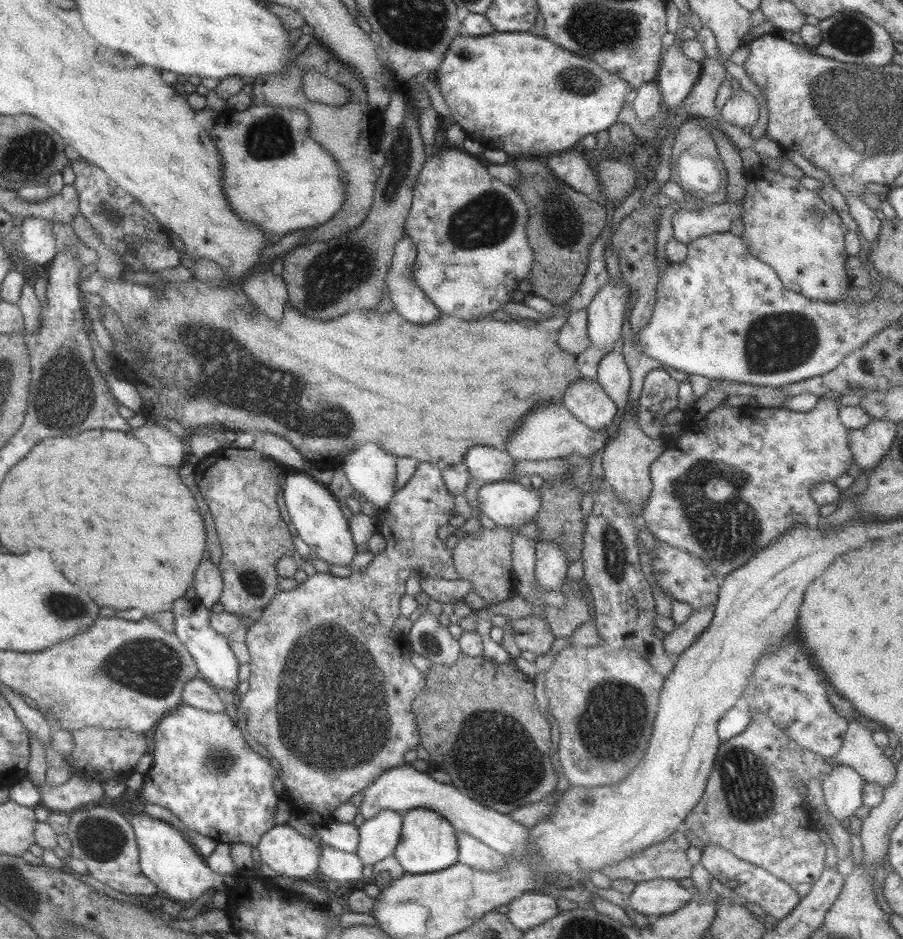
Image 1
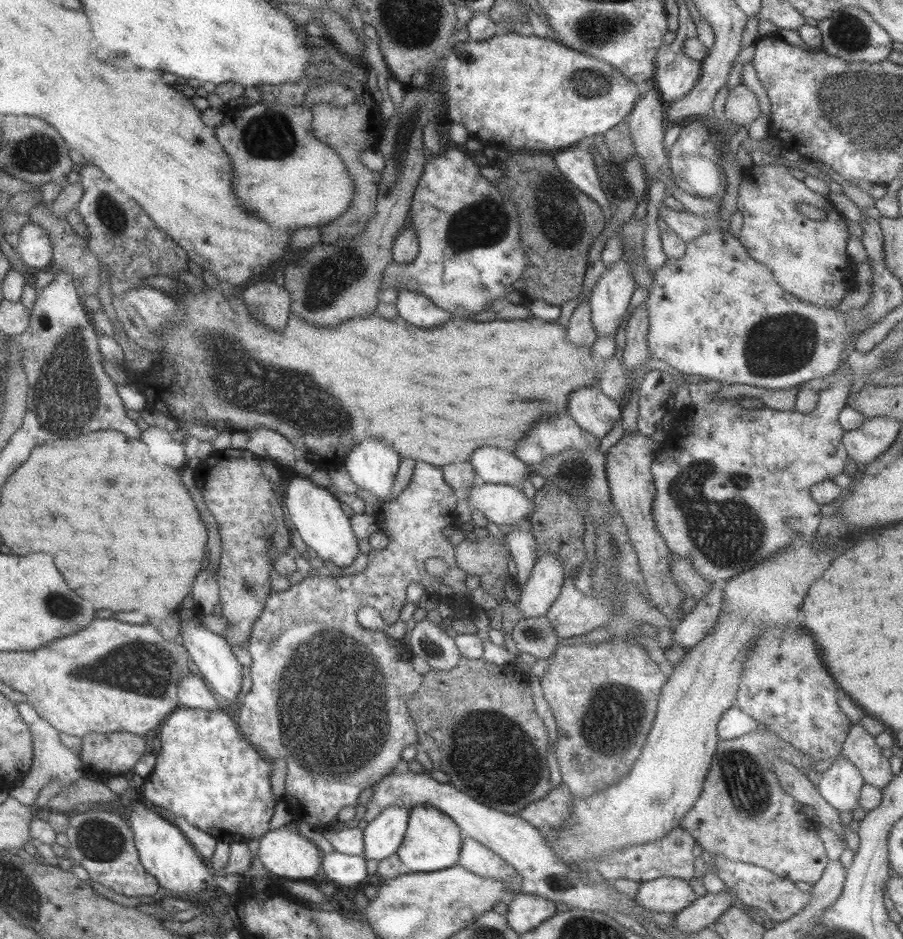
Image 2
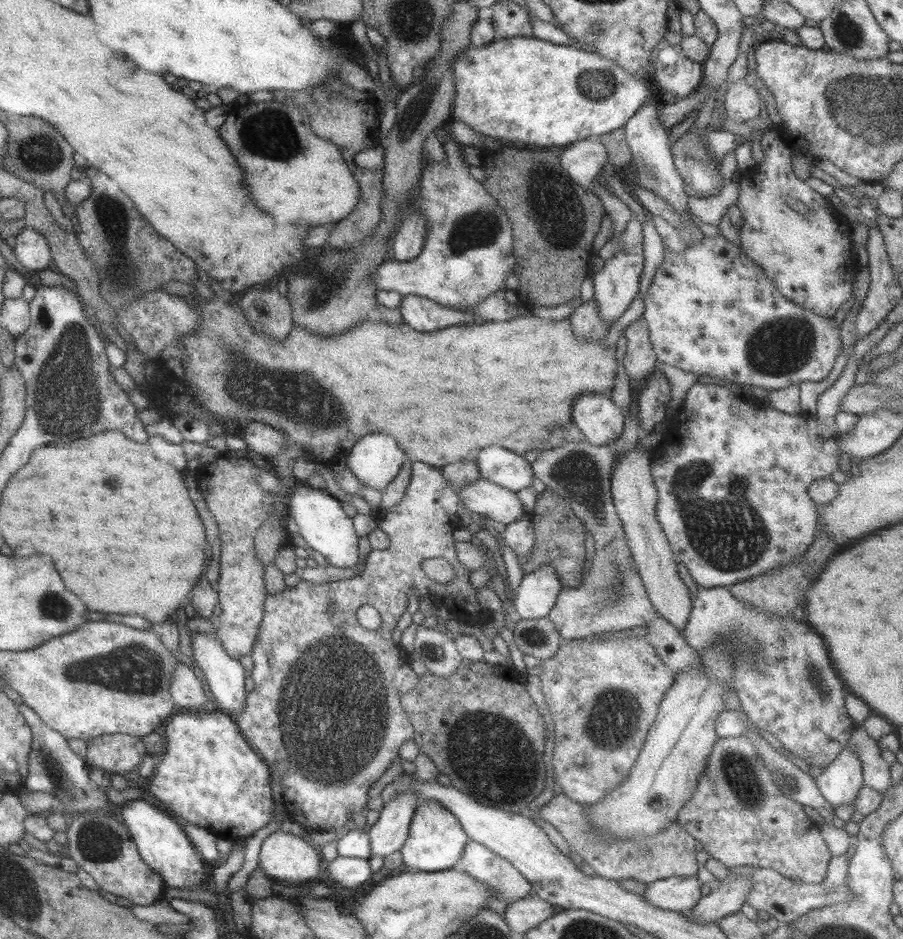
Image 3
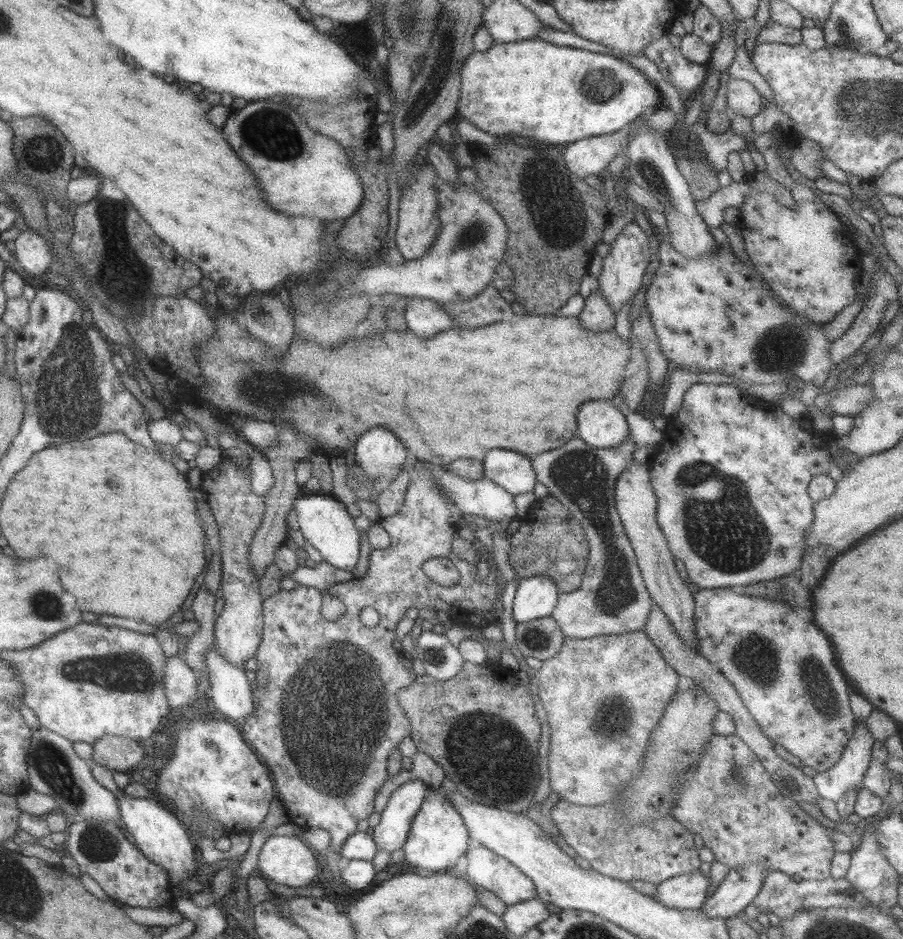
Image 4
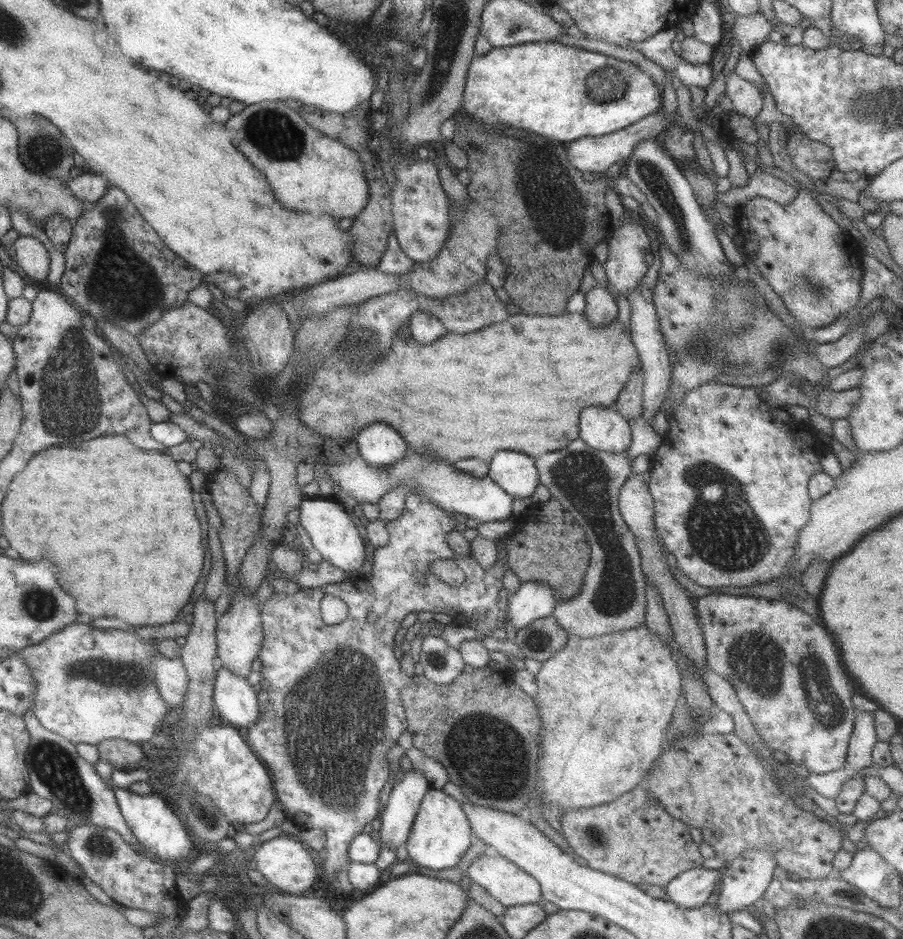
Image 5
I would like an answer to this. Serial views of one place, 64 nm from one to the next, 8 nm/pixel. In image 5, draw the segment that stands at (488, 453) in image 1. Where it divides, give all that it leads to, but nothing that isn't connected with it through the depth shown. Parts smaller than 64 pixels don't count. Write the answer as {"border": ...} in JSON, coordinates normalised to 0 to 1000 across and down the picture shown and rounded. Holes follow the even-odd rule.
{"border":[[[551,479],[545,483],[538,507],[568,531],[586,529],[597,514],[591,488],[573,480]]]}

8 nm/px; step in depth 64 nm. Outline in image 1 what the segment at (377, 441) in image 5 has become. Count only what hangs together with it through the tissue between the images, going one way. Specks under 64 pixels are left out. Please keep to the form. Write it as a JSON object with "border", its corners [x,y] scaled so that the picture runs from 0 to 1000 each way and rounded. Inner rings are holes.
{"border":[[[402,473],[395,479],[383,483],[379,488],[375,497],[381,503],[381,507],[391,522],[399,526],[400,532],[411,535],[415,539],[417,543],[415,551],[420,552],[423,542],[432,534],[432,530],[440,521],[437,486],[417,477],[417,475]]]}

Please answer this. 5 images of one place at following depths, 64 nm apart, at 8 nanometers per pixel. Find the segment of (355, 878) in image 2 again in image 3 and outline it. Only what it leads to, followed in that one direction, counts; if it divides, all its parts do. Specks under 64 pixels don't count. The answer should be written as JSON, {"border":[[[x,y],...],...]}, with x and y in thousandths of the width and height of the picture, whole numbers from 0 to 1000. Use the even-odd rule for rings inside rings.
{"border":[[[375,911],[362,919],[362,929],[371,939],[375,939],[378,944],[384,944],[384,946],[400,944],[412,931],[405,914]]]}

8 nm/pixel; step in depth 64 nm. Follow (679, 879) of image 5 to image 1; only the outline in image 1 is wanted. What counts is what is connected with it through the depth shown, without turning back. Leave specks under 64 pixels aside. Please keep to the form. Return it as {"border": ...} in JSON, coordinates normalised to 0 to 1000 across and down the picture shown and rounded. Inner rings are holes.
{"border":[[[739,935],[708,939],[699,952],[691,954],[694,967],[719,979],[741,973],[766,957],[767,952],[752,944],[749,936]]]}

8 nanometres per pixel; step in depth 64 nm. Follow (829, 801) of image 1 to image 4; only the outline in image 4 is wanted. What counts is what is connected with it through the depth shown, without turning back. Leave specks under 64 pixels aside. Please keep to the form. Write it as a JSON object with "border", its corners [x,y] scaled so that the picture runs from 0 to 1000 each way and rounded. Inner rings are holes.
{"border":[[[949,768],[946,781],[938,789],[931,807],[920,818],[903,824],[898,830],[908,851],[926,855],[936,845],[952,838],[965,809],[965,797],[969,790],[967,787],[960,778],[958,769]]]}

